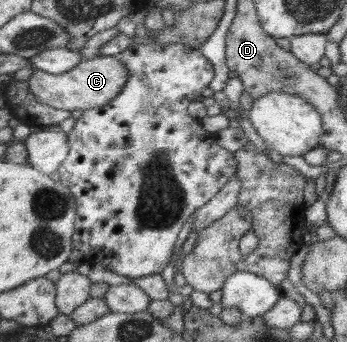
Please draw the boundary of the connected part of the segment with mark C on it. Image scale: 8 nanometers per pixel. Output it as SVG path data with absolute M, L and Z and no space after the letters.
M100 55L93 59L82 59L77 67L59 75L34 69L30 78L25 82L29 84L29 90L35 94L37 101L72 112L88 110L110 102L123 89L123 85L127 83L127 77L129 77L129 70L121 60L115 56Z

